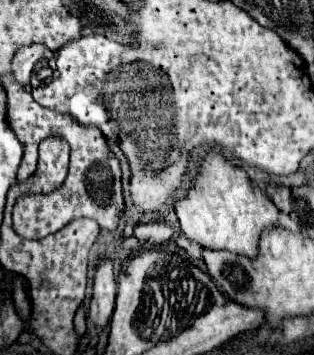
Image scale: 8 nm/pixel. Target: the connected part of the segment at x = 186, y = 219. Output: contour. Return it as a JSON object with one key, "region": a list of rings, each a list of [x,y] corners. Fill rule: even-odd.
{"region":[[[208,152],[200,160],[196,180],[186,196],[176,202],[176,214],[182,232],[190,240],[214,250],[232,250],[248,258],[256,256],[262,230],[278,224],[274,202],[250,180],[244,168],[230,164],[220,152]]]}

